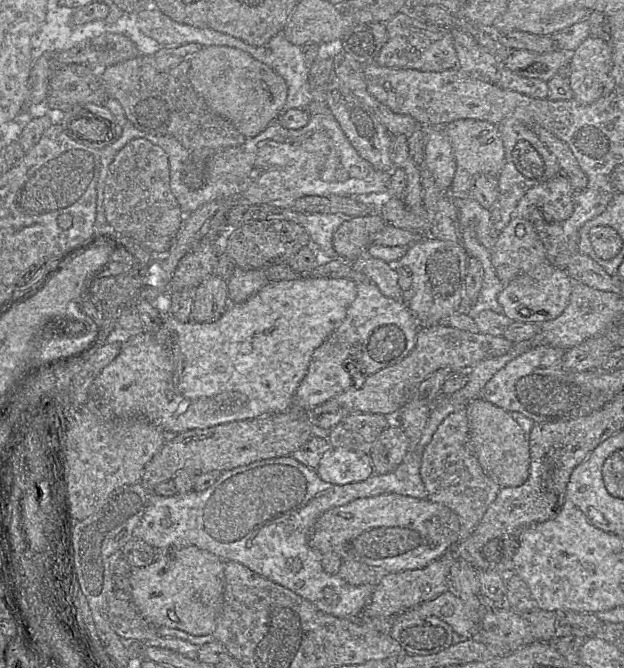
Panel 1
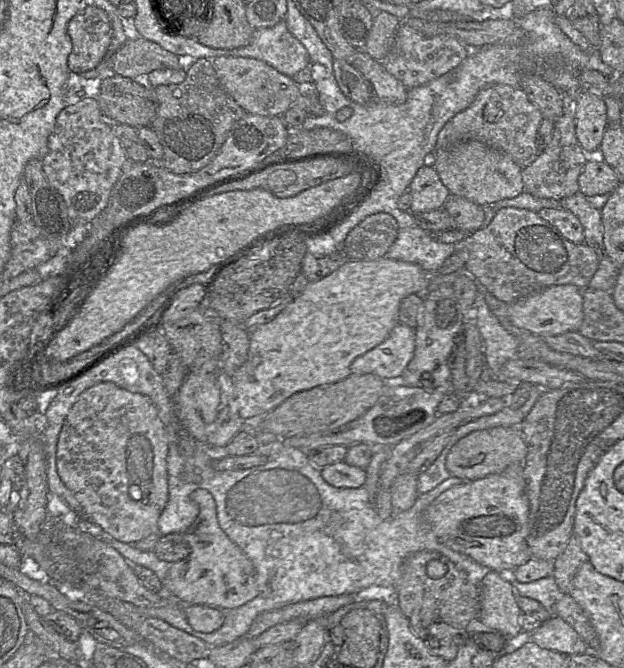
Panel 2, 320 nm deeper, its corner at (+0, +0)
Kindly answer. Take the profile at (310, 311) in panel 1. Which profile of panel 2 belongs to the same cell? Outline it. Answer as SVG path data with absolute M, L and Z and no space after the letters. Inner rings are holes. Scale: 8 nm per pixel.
M382 258L374 261L347 261L321 280L309 282L303 293L295 298L273 320L249 330L250 345L247 360L232 376L235 388L236 409L240 417L247 419L261 413L269 413L288 397L297 392L308 390L316 386L332 384L347 378L351 374L350 365L352 361L383 342L395 325L399 323L397 316L401 300L410 294L417 294L422 298L425 297L429 292L427 291L429 278L430 275L423 271L417 264Z

